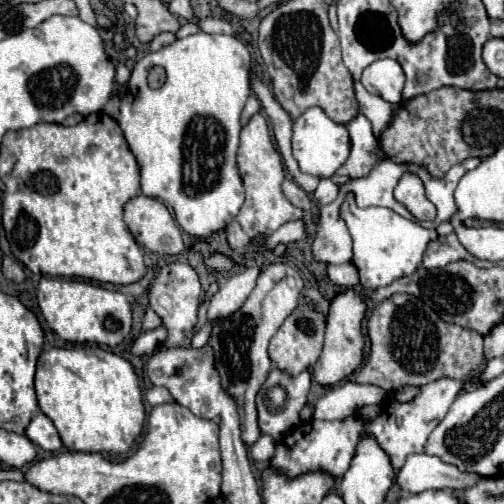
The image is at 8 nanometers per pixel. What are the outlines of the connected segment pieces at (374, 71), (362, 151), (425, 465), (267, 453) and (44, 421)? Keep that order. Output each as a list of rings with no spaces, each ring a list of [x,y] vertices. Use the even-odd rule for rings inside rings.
[[[378,59],[364,69],[361,83],[368,93],[376,93],[388,103],[402,101],[404,71],[398,62],[390,59]]]
[[[358,113],[348,125],[352,153],[342,169],[338,169],[340,175],[348,175],[352,179],[364,177],[370,173],[370,167],[374,167],[380,159],[376,157],[376,137],[372,133],[370,121]]]
[[[418,453],[408,455],[404,467],[398,471],[398,485],[408,493],[422,493],[428,489],[468,489],[484,477],[456,471],[450,463],[436,459],[436,455]]]
[[[260,435],[260,439],[250,447],[250,455],[256,461],[268,461],[274,455],[274,447],[276,447],[276,441],[270,435]]]
[[[36,413],[30,421],[30,425],[26,427],[26,437],[42,447],[44,451],[60,451],[62,449],[62,439],[54,427],[54,423],[44,415],[44,413]]]

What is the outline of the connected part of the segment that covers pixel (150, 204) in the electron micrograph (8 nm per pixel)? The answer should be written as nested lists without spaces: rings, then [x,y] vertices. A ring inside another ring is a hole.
[[[146,195],[130,199],[124,205],[124,223],[128,225],[136,243],[148,251],[160,255],[184,253],[182,233],[162,201]]]

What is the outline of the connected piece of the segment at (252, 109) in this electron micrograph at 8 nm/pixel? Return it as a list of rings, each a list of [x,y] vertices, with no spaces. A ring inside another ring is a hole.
[[[250,95],[246,101],[246,107],[242,111],[242,125],[246,125],[250,121],[252,115],[256,115],[260,111],[260,101],[256,99],[256,95]]]

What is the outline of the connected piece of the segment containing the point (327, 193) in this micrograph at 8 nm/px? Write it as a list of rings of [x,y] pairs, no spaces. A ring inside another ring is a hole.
[[[320,179],[320,185],[318,185],[318,189],[314,191],[316,201],[318,201],[320,205],[326,205],[326,203],[334,201],[336,195],[338,195],[338,185],[332,183],[330,179]]]

